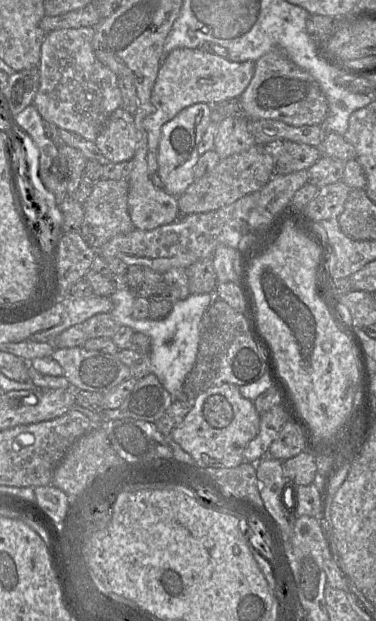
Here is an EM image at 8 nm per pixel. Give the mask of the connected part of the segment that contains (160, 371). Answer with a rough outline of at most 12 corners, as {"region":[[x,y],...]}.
{"region":[[129,288],[109,298],[120,327],[151,338],[151,373],[175,399],[217,297],[190,294],[163,320],[137,320]]}

